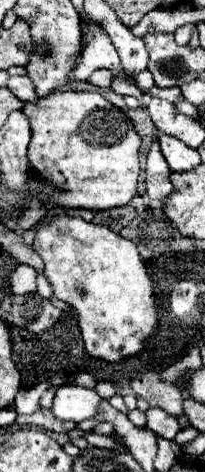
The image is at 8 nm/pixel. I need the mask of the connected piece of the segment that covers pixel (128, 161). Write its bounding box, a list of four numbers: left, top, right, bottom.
[23,92,141,210]

